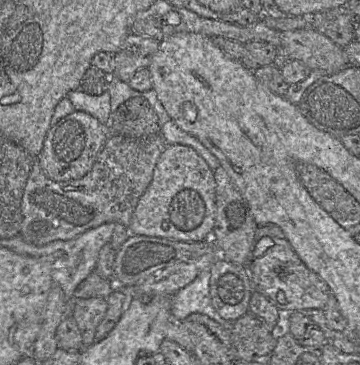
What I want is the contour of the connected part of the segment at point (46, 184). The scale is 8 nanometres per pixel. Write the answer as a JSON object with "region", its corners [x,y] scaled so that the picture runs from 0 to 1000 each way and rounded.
{"region":[[[447,364],[397,378],[308,367],[250,471],[225,490],[169,499],[128,485],[103,433],[94,433],[58,551],[64,600],[53,644],[81,668],[119,674],[153,658],[197,658],[289,611],[333,611],[356,622],[389,540],[422,493],[431,452],[464,397]]]}

